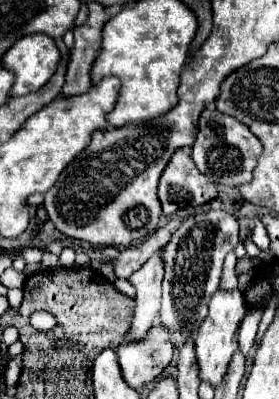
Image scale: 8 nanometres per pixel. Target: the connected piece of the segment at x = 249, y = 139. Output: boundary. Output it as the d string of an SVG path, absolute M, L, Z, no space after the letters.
M211 106L201 112L199 134L193 144L191 158L197 164L199 172L203 172L209 178L209 182L221 186L241 186L251 182L251 172L257 164L257 156L261 154L261 150L263 150L261 142L257 140L255 134L251 134L251 130L243 122L227 114L221 114Z

